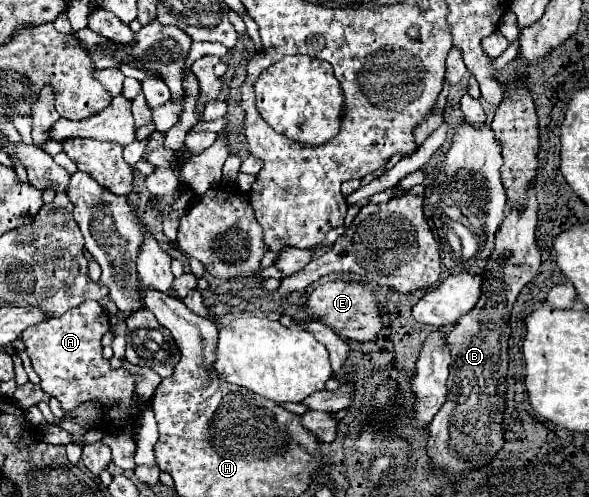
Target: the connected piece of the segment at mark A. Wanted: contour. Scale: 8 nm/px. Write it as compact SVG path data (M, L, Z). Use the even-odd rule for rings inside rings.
M86 300L76 308L70 308L66 314L34 324L32 328L22 332L22 340L26 344L26 352L32 360L36 374L40 376L40 386L50 396L56 396L66 410L76 408L80 402L100 400L106 410L100 428L110 433L120 427L130 432L136 416L144 410L148 402L144 402L134 392L134 380L122 370L110 368L108 360L102 358L100 338L108 330L108 316L96 300Z

